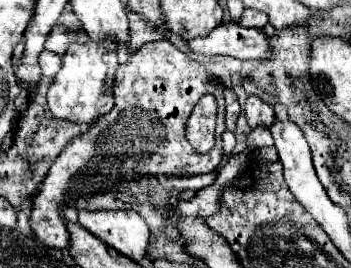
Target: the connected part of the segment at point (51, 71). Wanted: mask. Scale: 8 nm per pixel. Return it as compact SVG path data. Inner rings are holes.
M43 50L39 54L39 66L41 66L41 72L49 78L53 78L61 66L61 56L57 56L55 52L49 52L49 50Z

